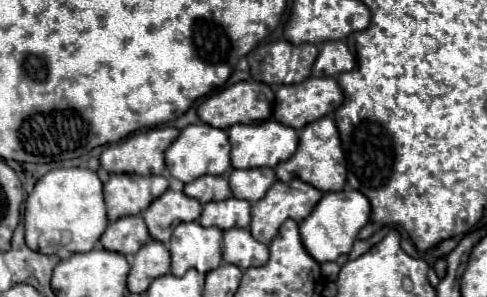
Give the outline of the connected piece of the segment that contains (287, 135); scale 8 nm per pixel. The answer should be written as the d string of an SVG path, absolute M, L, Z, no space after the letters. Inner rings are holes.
M273 118L261 122L261 124L235 124L229 128L229 142L231 142L231 166L233 168L259 168L259 166L271 166L275 168L281 160L287 160L297 150L297 130L291 126L283 126L281 122L275 122Z

